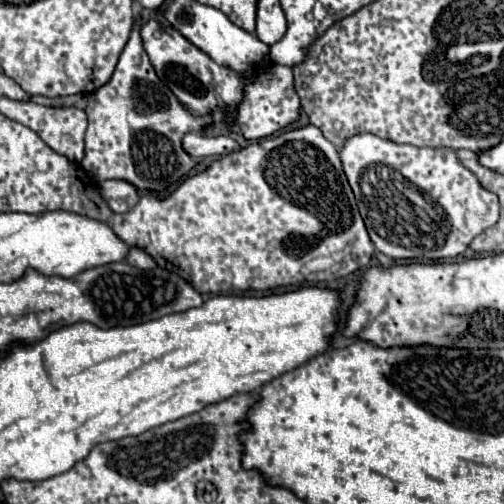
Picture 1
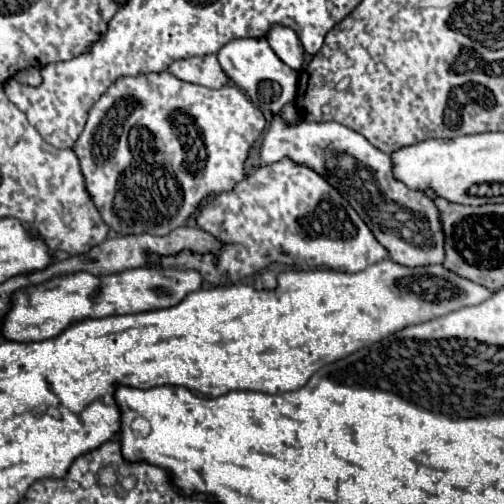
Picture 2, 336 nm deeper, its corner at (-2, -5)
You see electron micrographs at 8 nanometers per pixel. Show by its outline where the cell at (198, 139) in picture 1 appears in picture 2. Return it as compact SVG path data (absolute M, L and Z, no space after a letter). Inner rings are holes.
M274 116L272 126L260 144L260 160L272 164L284 156L316 170L330 182L360 214L394 262L408 268L444 262L444 230L436 204L424 192L408 190L404 182L396 182L390 154L372 146L362 134L356 134L338 122L300 120L298 124L284 124L284 120Z

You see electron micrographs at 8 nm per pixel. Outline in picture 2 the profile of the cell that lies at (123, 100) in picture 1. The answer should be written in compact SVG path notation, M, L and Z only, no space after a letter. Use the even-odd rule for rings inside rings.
M170 72L118 78L92 106L84 132L78 138L78 160L86 178L86 190L112 230L164 236L182 226L208 194L232 190L244 178L244 160L264 126L262 110L252 106L238 86L210 90L182 82Z

